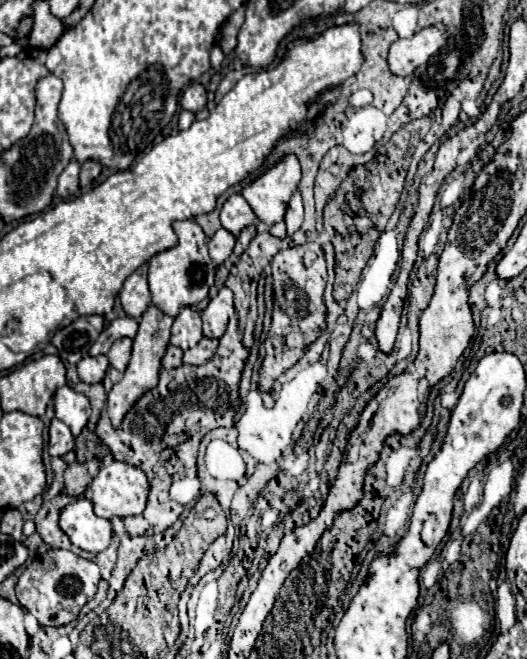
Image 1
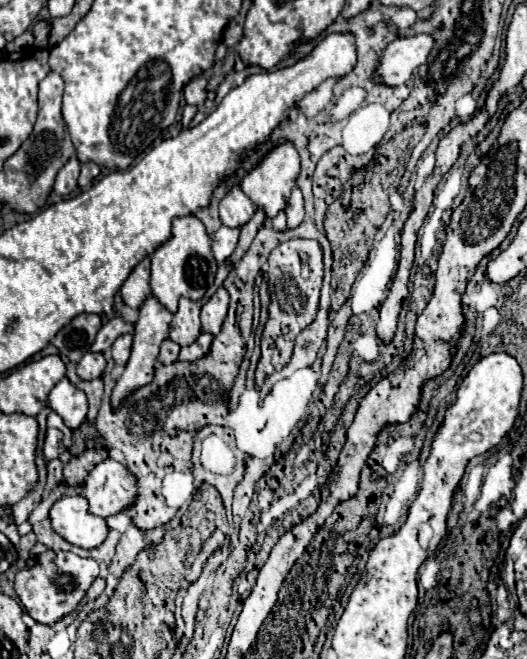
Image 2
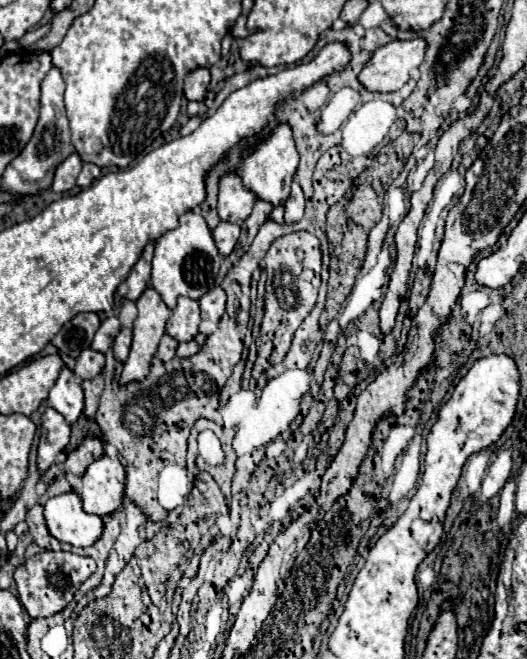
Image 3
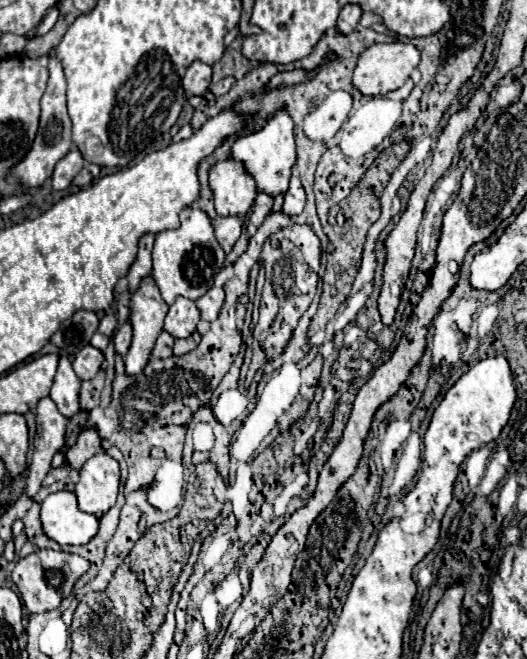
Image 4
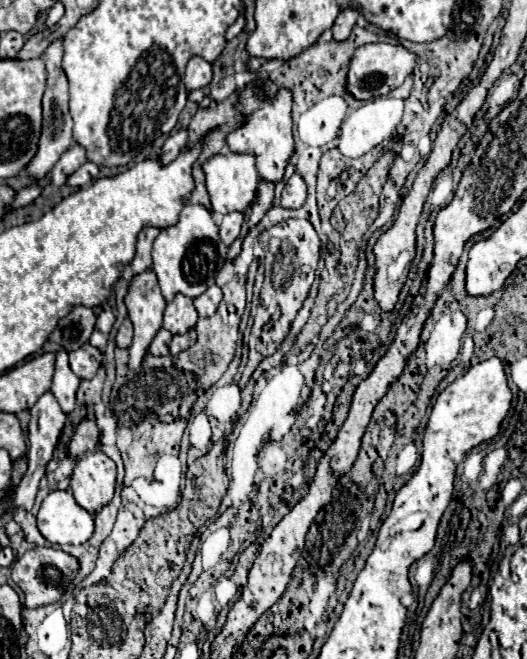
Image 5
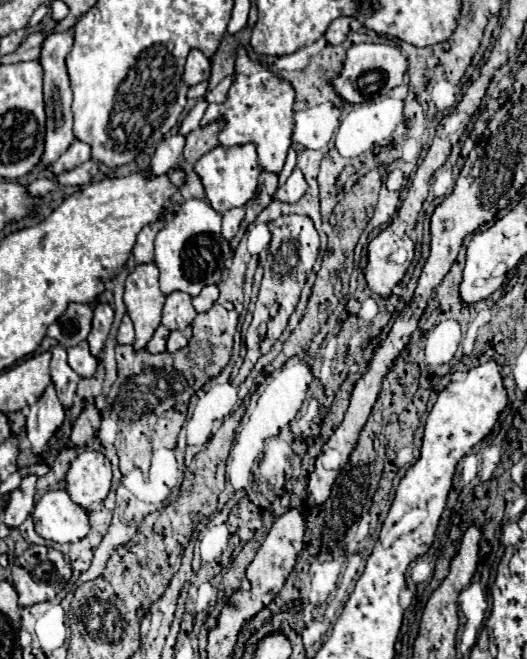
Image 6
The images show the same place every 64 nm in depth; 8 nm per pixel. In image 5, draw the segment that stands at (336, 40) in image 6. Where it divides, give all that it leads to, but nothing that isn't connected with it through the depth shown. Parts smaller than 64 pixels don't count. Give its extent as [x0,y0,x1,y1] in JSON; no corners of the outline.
[332,10,358,40]

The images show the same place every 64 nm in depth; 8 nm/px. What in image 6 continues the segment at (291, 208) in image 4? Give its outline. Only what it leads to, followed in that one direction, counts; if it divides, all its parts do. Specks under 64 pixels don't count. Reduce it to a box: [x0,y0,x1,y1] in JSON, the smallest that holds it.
[276,168,308,202]

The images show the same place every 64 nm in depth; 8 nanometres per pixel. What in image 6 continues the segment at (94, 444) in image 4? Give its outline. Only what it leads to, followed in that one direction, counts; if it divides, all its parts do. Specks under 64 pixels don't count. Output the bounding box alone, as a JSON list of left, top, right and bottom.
[70,400,100,446]

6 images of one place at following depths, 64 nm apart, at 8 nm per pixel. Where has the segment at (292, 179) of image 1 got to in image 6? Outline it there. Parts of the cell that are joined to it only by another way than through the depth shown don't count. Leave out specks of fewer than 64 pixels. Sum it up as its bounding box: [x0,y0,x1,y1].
[200,46,294,172]

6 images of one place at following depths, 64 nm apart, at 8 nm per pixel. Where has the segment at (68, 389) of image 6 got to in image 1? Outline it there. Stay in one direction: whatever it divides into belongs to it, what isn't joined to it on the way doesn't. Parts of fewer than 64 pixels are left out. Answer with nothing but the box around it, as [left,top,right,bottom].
[54,384,90,436]

